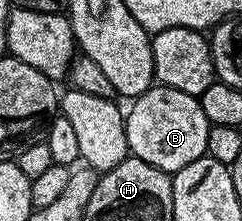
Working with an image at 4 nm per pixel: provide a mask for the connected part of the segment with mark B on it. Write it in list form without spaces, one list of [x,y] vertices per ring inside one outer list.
[[[154,84],[129,106],[124,119],[128,149],[146,164],[154,164],[154,168],[171,176],[207,155],[209,125],[199,98],[178,92],[178,88]]]

